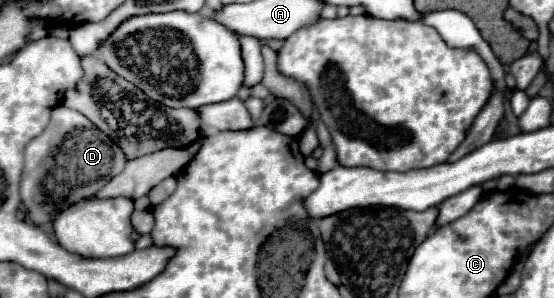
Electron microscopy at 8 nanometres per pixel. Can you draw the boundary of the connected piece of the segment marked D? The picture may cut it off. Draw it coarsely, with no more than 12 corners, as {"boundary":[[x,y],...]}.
{"boundary":[[65,106],[25,148],[21,200],[45,224],[125,164]]}

